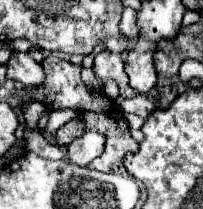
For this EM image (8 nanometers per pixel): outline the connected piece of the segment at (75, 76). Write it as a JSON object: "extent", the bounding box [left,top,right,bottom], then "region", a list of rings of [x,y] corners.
{"extent":[27,56,139,172],"region":[[[49,56],[43,60],[43,70],[45,70],[45,84],[27,90],[27,100],[47,102],[49,108],[55,108],[55,110],[65,110],[65,108],[75,110],[83,118],[87,130],[97,130],[99,134],[103,134],[107,138],[105,152],[91,164],[91,168],[101,170],[101,172],[117,172],[117,170],[125,172],[125,168],[123,168],[125,154],[135,152],[139,148],[139,144],[131,138],[127,122],[125,122],[123,114],[119,112],[119,108],[115,106],[115,102],[85,86],[85,82],[81,80],[81,70],[83,70],[81,64],[71,64],[67,60]]]}

